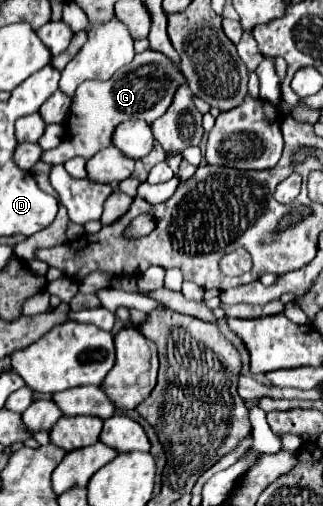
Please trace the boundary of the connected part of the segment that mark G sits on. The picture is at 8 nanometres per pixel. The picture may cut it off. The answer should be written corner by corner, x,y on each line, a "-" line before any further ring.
155,50
135,54
133,62
123,66
123,70
117,70
111,82
83,82
75,92
71,116
65,122
69,136
57,148
44,151
41,160
49,164
63,164
67,158
73,156
83,156
85,160
89,160
95,152
99,152
99,148
111,144
111,134
115,126
123,120
135,118
151,124
153,120
163,116
167,106
171,104
175,86
179,86
179,82
185,82
179,68
167,56

